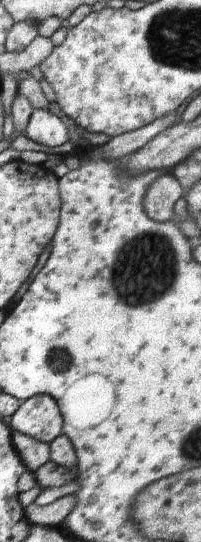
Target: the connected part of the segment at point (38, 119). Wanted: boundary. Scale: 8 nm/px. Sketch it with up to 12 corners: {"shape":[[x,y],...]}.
{"shape":[[34,110],[24,130],[47,148],[69,141],[69,128],[51,110]]}

